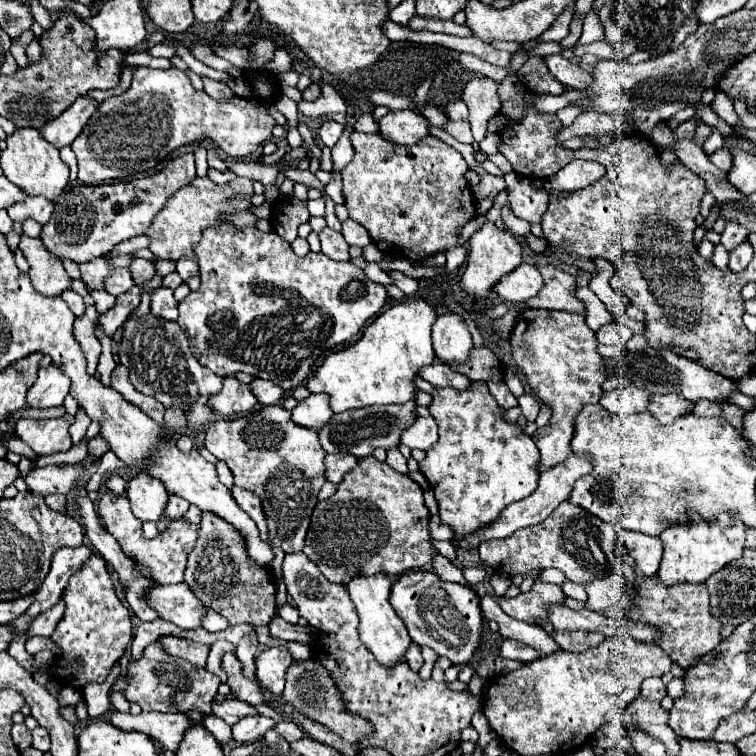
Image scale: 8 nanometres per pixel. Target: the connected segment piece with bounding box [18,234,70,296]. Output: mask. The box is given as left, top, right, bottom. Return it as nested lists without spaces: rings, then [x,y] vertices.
[[[20,234],[20,250],[24,252],[30,270],[30,282],[32,286],[42,292],[44,296],[58,296],[62,290],[70,288],[70,276],[66,274],[60,258],[46,252],[40,238],[30,238],[26,234]]]

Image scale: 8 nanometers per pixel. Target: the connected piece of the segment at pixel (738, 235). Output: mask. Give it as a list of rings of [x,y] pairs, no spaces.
[[[726,222],[726,228],[722,232],[722,246],[730,252],[736,246],[740,246],[742,242],[746,242],[748,234],[746,230],[742,230],[742,226],[734,226],[734,222]]]

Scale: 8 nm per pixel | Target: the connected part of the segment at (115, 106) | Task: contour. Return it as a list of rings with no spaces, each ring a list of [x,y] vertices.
[[[140,66],[134,70],[134,78],[130,88],[120,94],[106,98],[102,106],[92,114],[90,122],[86,124],[86,130],[72,142],[72,150],[78,158],[78,180],[82,184],[100,184],[104,180],[116,180],[116,178],[130,178],[140,172],[152,170],[158,162],[162,162],[172,150],[188,144],[188,142],[204,142],[212,140],[218,144],[226,156],[230,158],[246,158],[252,154],[262,142],[272,138],[272,128],[276,126],[274,118],[268,116],[264,110],[258,110],[252,100],[246,98],[234,98],[230,102],[216,102],[206,92],[196,92],[188,80],[188,76],[178,70],[152,70],[146,66]]]

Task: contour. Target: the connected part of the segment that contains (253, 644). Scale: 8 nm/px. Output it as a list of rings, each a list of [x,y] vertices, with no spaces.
[[[250,632],[246,634],[240,644],[236,646],[236,656],[242,662],[242,674],[248,680],[256,680],[256,666],[254,666],[254,658],[256,658],[256,650],[258,650],[258,640],[256,634]]]

